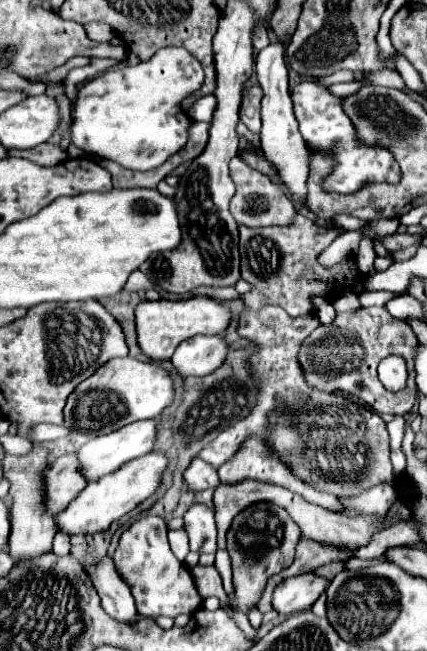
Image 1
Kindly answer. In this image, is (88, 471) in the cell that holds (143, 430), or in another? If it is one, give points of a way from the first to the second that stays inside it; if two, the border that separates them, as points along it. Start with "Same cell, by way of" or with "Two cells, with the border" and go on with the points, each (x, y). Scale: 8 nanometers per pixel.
Same cell, by way of (116, 455)

